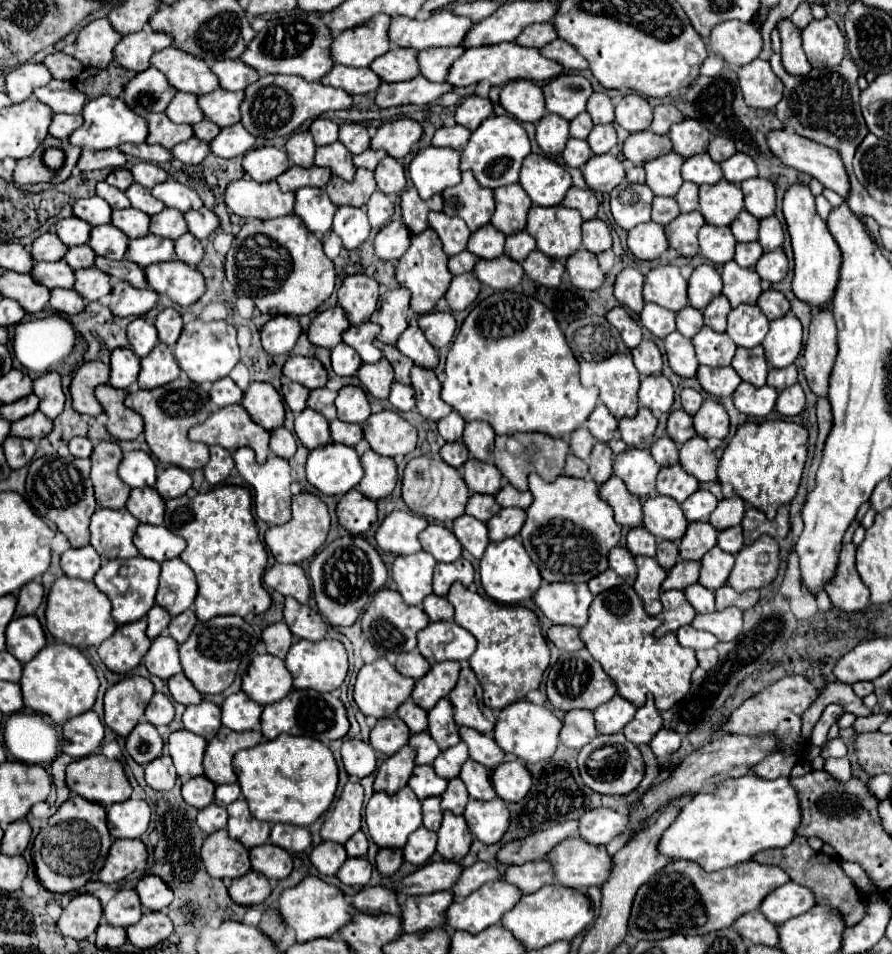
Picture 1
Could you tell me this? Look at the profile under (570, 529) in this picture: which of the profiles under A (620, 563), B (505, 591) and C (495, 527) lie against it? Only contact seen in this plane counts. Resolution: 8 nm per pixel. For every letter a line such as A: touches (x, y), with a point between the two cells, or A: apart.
A: touches (608, 554)
B: touches (531, 559)
C: touches (523, 523)

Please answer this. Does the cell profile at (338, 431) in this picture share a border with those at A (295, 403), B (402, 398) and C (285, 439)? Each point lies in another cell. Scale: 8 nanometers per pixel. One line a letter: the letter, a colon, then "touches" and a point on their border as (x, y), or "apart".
A: apart
B: apart
C: apart

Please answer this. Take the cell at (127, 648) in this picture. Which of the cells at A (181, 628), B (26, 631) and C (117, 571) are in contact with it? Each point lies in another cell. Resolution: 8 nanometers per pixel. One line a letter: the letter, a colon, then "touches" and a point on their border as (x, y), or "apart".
A: apart
B: apart
C: touches (130, 621)

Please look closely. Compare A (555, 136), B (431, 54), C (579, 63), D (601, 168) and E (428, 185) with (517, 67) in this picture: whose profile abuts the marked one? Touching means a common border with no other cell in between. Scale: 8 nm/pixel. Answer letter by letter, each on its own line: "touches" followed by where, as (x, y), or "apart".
A: apart
B: touches (452, 64)
C: touches (550, 59)
D: apart
E: apart

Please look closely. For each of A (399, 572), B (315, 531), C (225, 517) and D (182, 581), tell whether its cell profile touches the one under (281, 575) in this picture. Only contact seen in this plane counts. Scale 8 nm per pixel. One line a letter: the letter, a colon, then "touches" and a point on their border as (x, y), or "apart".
A: apart
B: touches (288, 563)
C: touches (262, 578)
D: apart

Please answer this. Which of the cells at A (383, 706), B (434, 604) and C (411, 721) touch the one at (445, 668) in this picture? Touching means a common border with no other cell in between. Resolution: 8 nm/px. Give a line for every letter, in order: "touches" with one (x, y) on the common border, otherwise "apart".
A: touches (412, 689)
B: apart
C: touches (417, 704)

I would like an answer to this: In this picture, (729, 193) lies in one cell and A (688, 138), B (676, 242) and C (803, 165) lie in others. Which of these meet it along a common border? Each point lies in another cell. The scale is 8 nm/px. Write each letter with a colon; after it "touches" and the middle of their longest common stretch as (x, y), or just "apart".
A: apart
B: touches (702, 215)
C: apart

